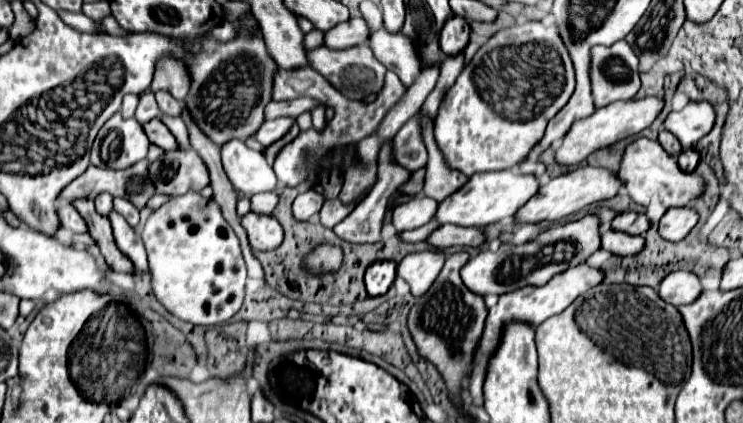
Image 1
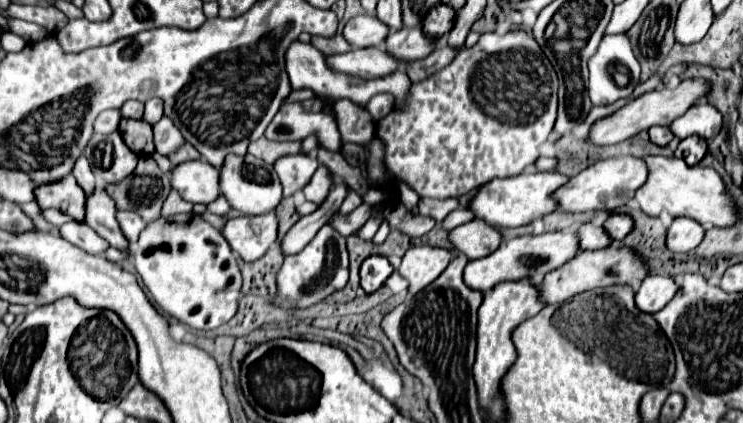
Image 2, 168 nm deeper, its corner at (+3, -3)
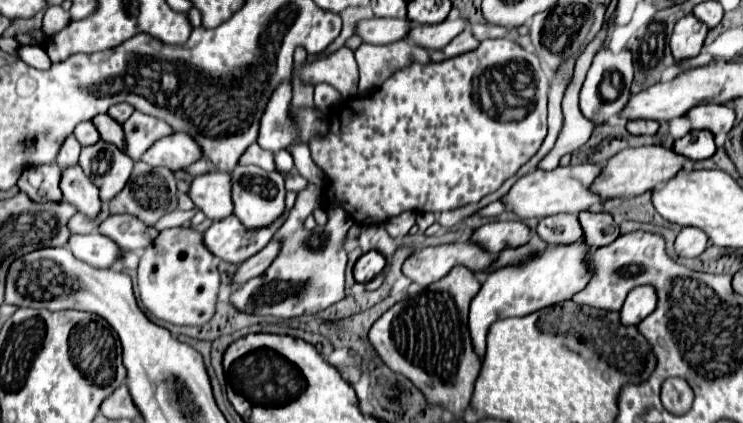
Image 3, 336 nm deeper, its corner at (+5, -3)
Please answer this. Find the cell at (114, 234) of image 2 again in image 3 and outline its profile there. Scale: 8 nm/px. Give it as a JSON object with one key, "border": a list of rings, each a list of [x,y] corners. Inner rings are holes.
{"border":[[[79,164],[63,168],[61,170],[61,192],[63,198],[69,200],[81,214],[97,216],[101,210],[101,200],[97,196],[97,188],[93,188],[93,182],[85,176]]]}

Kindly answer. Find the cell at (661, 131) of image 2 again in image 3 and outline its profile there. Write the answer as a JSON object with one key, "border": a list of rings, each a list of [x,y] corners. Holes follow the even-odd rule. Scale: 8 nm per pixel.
{"border":[[[629,120],[627,122],[627,130],[635,136],[641,136],[641,134],[655,134],[659,128],[659,124],[655,120]]]}

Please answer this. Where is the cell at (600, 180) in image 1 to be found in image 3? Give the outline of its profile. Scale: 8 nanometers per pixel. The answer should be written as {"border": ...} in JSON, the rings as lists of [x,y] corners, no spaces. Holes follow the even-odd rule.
{"border":[[[663,146],[625,148],[603,166],[601,176],[597,176],[597,180],[593,182],[593,192],[597,192],[603,198],[613,198],[613,200],[633,198],[633,196],[639,196],[639,194],[653,190],[653,188],[669,182],[671,178],[675,178],[685,162],[687,162],[685,156],[681,156],[669,148],[663,148]]]}

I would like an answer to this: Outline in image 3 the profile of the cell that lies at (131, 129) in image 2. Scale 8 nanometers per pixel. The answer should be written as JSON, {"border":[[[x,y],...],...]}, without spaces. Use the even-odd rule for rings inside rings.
{"border":[[[97,114],[97,116],[93,116],[91,118],[91,122],[95,124],[95,128],[97,128],[97,132],[99,132],[99,138],[103,140],[103,142],[111,142],[111,144],[115,144],[117,148],[121,148],[121,144],[123,144],[123,136],[121,136],[121,124],[117,124],[111,116],[107,116],[107,114]]]}

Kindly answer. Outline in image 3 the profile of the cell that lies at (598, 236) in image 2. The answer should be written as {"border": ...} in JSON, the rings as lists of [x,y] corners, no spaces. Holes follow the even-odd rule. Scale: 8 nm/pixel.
{"border":[[[577,214],[545,216],[539,220],[537,234],[545,244],[571,244],[573,240],[583,238]]]}

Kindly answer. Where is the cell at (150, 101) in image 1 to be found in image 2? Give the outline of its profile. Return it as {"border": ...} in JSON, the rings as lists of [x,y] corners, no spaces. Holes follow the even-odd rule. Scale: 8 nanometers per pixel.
{"border":[[[129,100],[121,108],[123,118],[133,118],[133,120],[141,120],[143,118],[143,112],[145,112],[145,104],[139,102],[139,100]]]}

